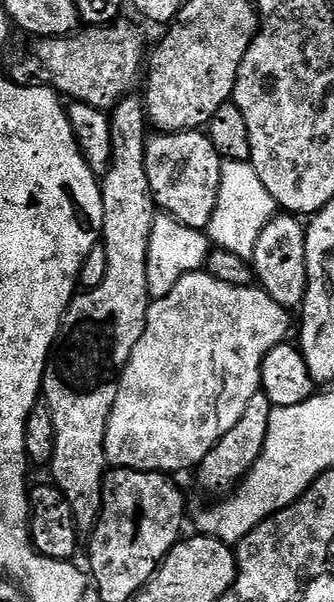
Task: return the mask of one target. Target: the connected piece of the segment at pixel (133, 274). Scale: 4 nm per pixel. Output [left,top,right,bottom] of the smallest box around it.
[43,94,155,534]

